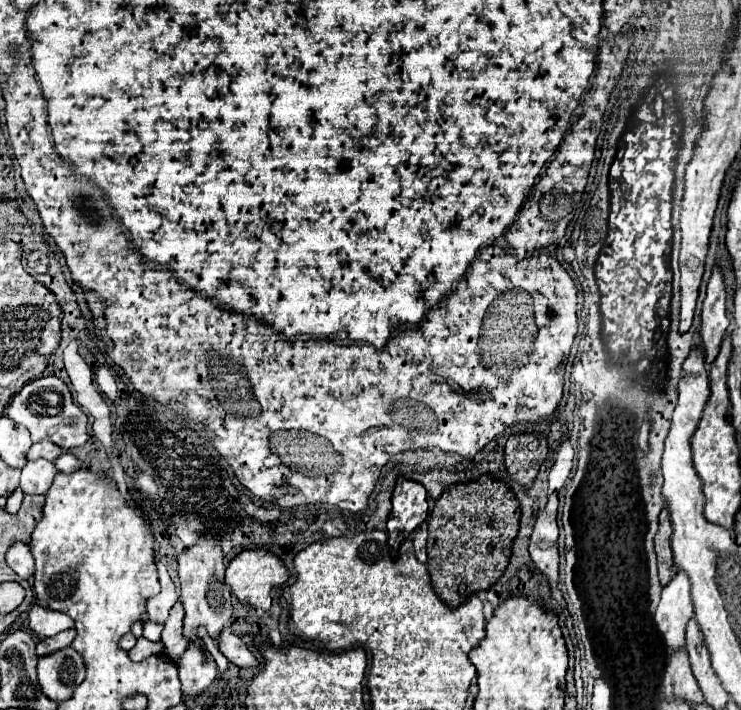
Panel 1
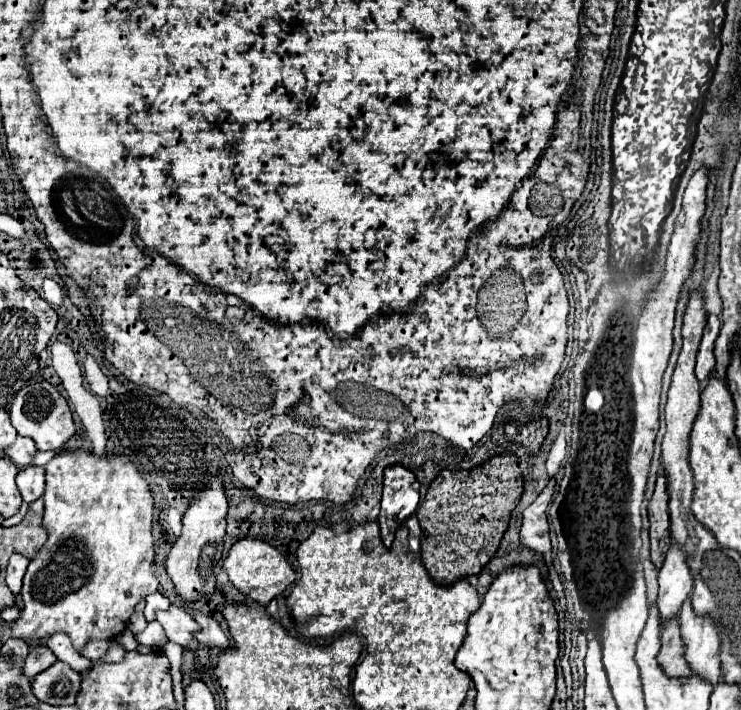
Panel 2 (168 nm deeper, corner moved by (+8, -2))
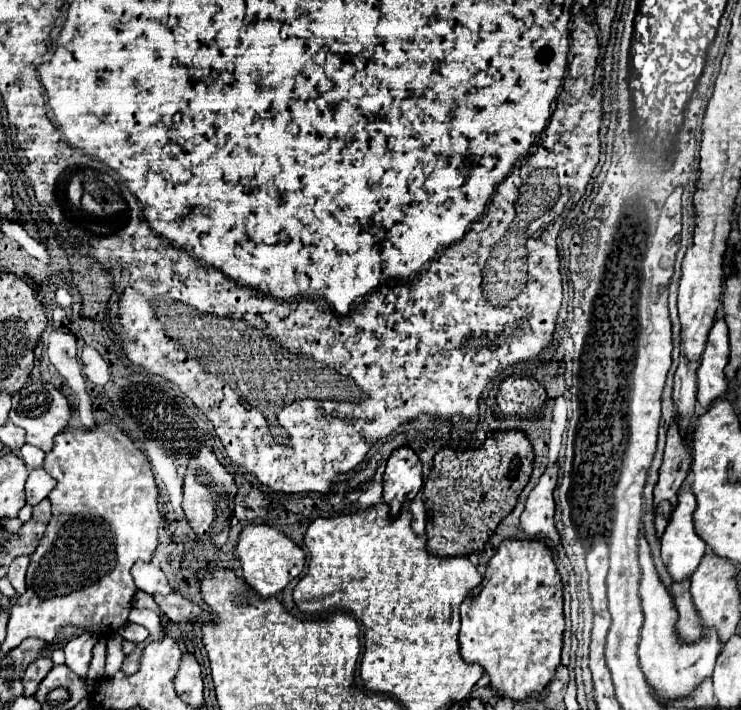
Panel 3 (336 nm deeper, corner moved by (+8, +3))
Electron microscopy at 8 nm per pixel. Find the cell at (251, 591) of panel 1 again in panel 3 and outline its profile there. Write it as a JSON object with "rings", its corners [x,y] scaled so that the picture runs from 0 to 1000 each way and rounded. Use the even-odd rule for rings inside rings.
{"rings":[[[360,738],[331,741],[323,752],[323,763],[320,763],[317,775],[320,775],[320,789],[325,792],[325,800],[328,800],[331,820],[352,842],[363,842],[363,839],[371,839],[374,834],[379,834],[412,800],[409,775],[404,769],[398,769],[385,752],[379,752],[377,746],[371,746]]]}

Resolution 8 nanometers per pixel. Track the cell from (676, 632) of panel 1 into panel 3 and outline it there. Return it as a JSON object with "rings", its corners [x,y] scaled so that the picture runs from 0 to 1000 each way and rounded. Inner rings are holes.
{"rings":[[[924,679],[916,690],[916,710],[906,724],[906,732],[903,732],[903,741],[900,741],[897,752],[892,755],[892,786],[895,786],[895,794],[897,794],[900,806],[906,808],[908,820],[922,820],[930,811],[935,811],[935,806],[941,803],[941,794],[946,792],[946,786],[951,780],[954,766],[938,749],[935,721],[938,721],[938,699],[933,693],[930,679]]]}

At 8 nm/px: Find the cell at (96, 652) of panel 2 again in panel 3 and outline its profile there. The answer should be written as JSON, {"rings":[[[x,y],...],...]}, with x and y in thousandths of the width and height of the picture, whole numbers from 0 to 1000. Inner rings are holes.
{"rings":[[[112,890],[109,896],[104,899],[96,899],[85,915],[88,915],[88,924],[90,924],[90,938],[104,946],[104,952],[109,955],[117,955],[117,941],[120,941],[120,932],[123,932],[123,915],[131,904],[131,896],[128,893],[120,893],[120,890]]]}

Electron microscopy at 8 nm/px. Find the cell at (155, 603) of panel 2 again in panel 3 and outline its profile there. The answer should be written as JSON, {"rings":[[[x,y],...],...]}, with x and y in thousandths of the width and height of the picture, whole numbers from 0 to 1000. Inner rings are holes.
{"rings":[[[178,856],[173,875],[190,879],[190,882],[196,882],[201,887],[201,899],[196,901],[196,907],[215,904],[215,901],[223,899],[223,893],[220,893],[220,876],[217,876],[217,870],[206,859]]]}

